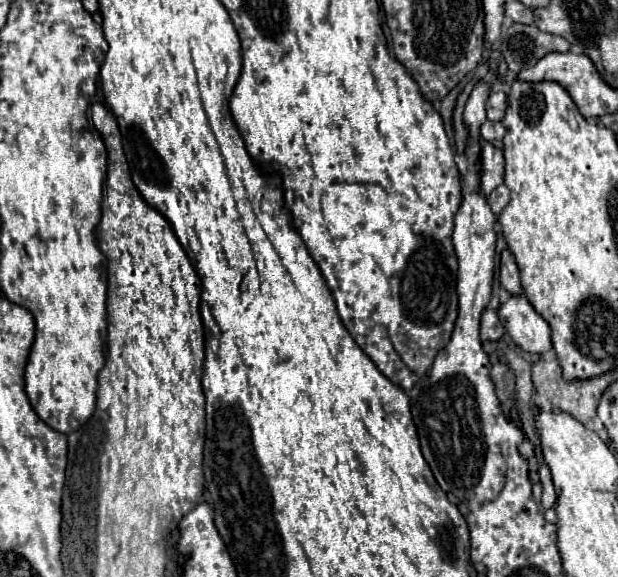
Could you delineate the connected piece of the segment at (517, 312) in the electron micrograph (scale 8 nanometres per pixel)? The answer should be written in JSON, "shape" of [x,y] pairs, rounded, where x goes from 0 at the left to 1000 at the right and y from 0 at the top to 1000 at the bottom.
{"shape":[[[827,513],[807,534],[807,555],[830,593],[859,614],[879,614],[895,603],[888,562],[862,537],[850,513]]]}

